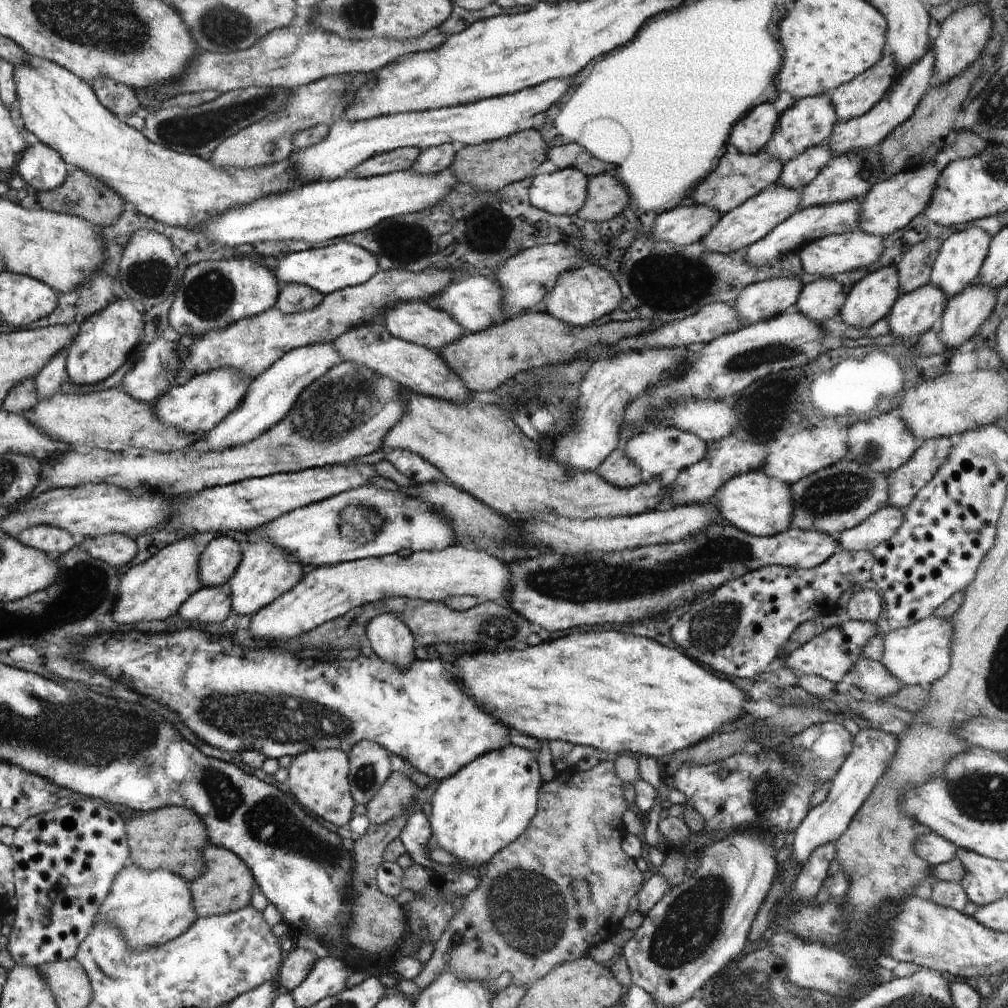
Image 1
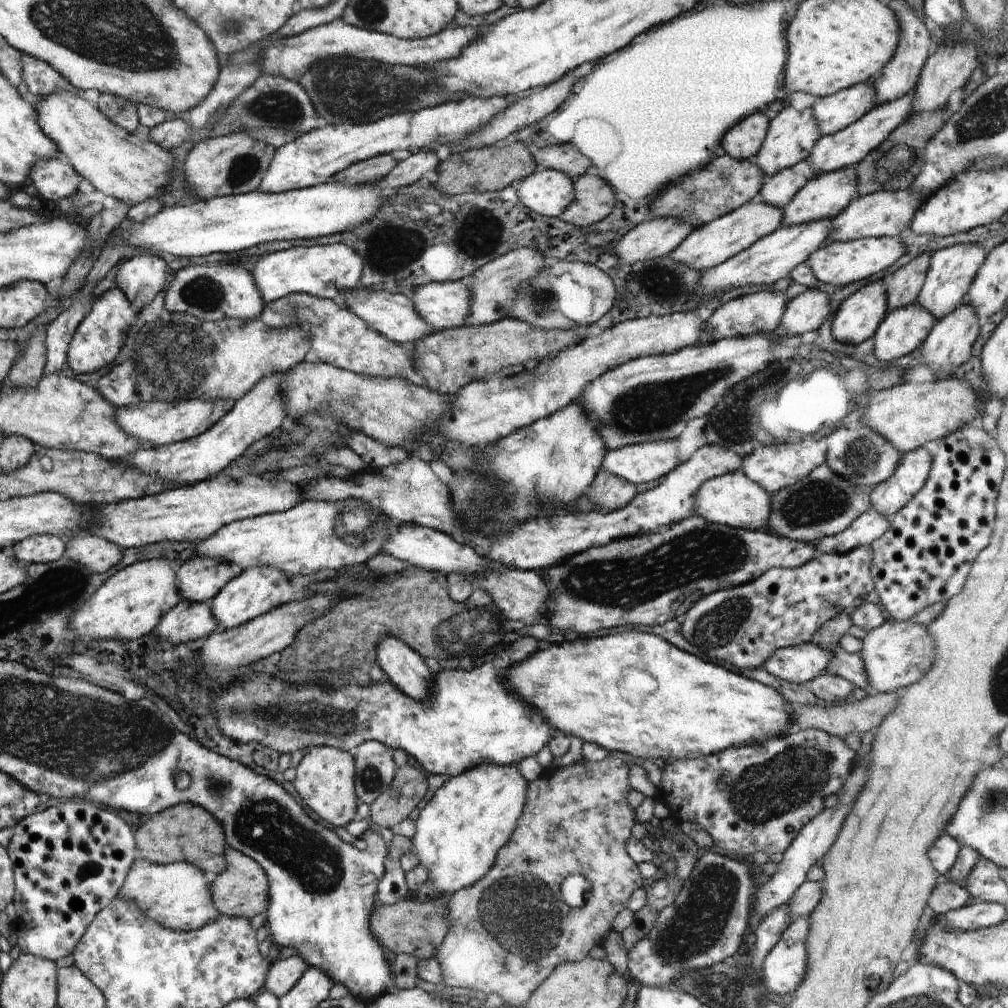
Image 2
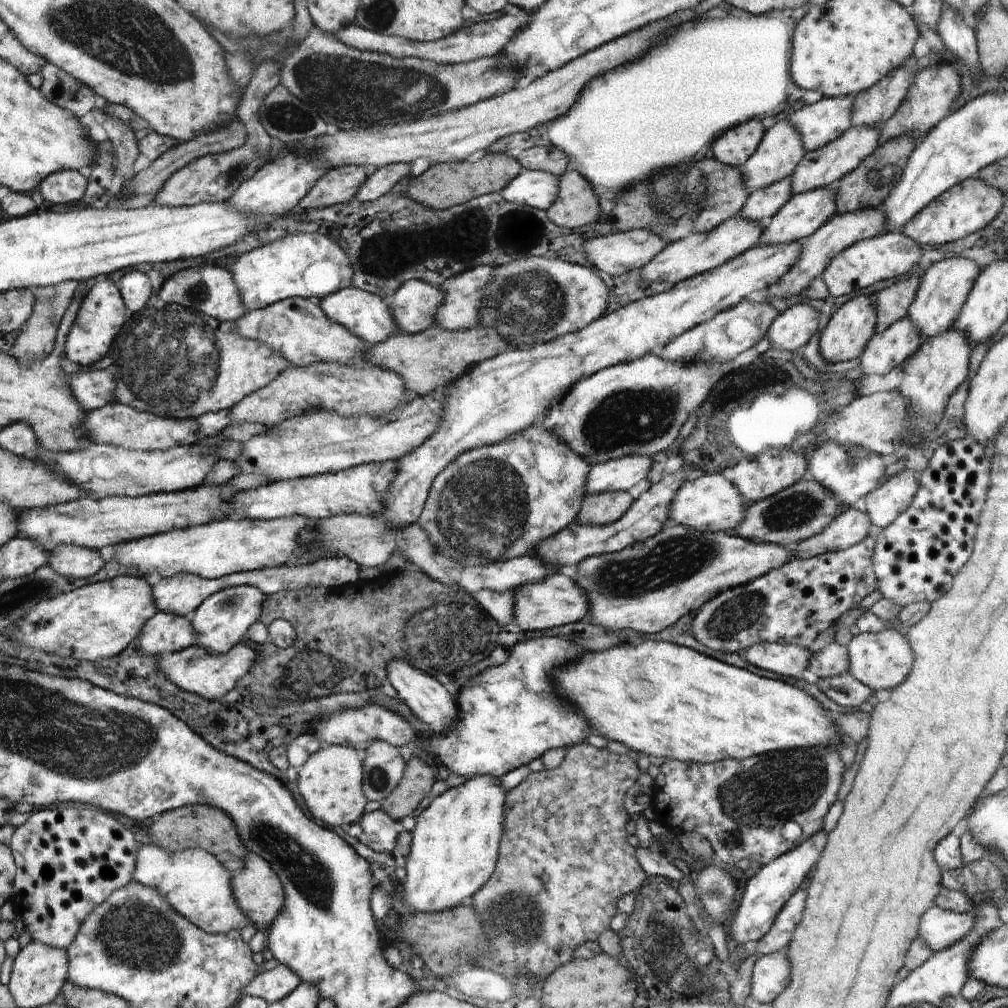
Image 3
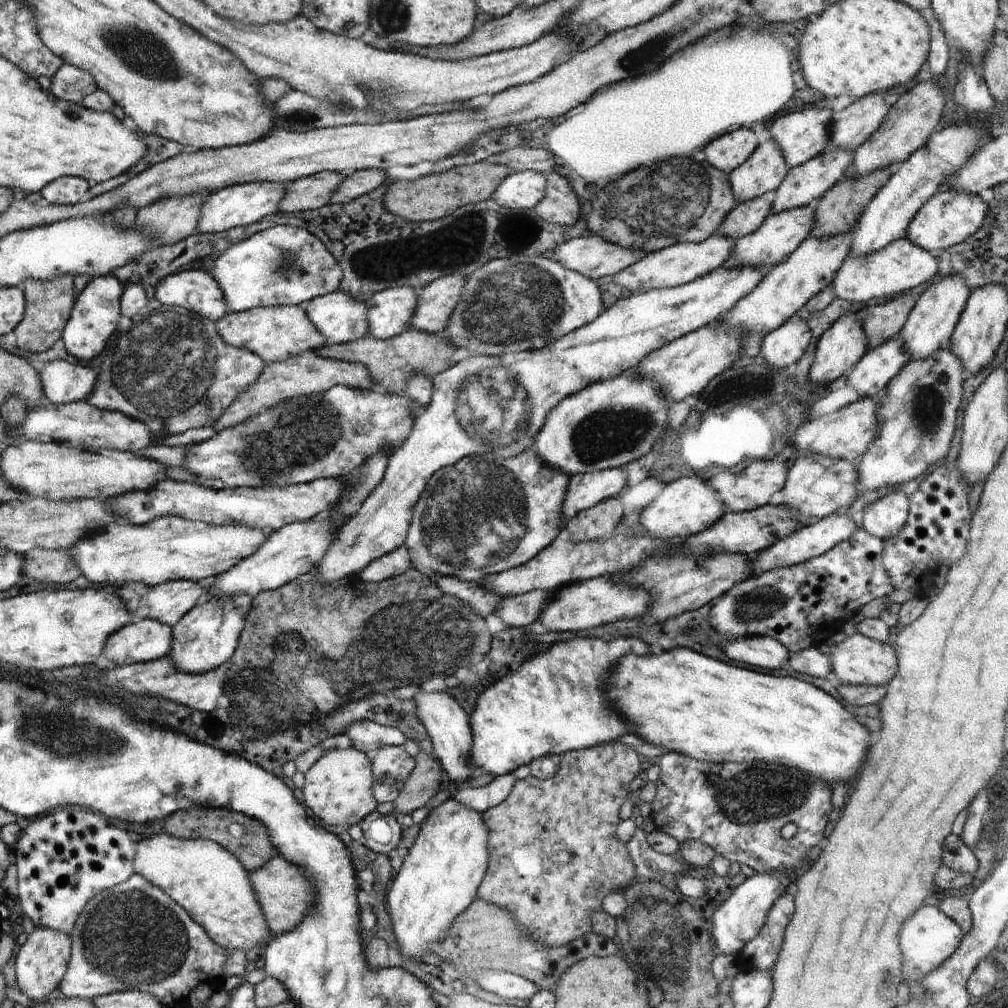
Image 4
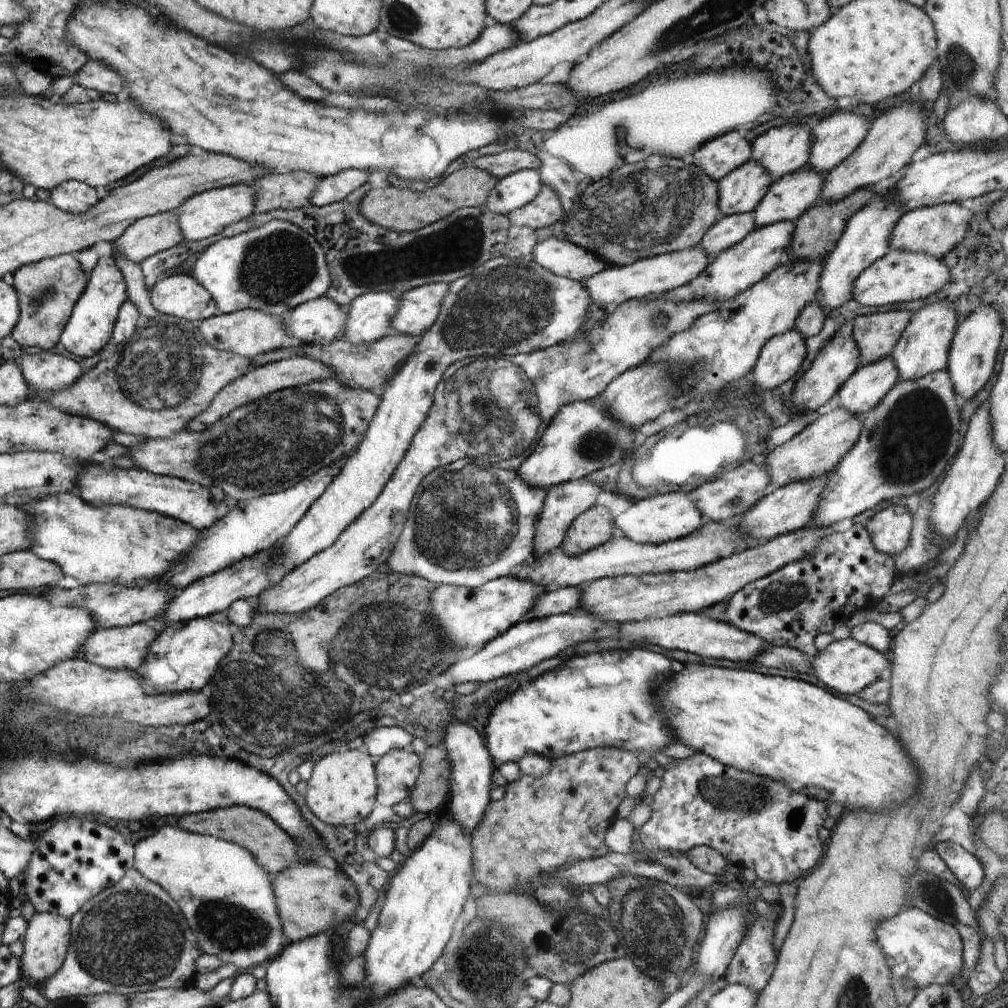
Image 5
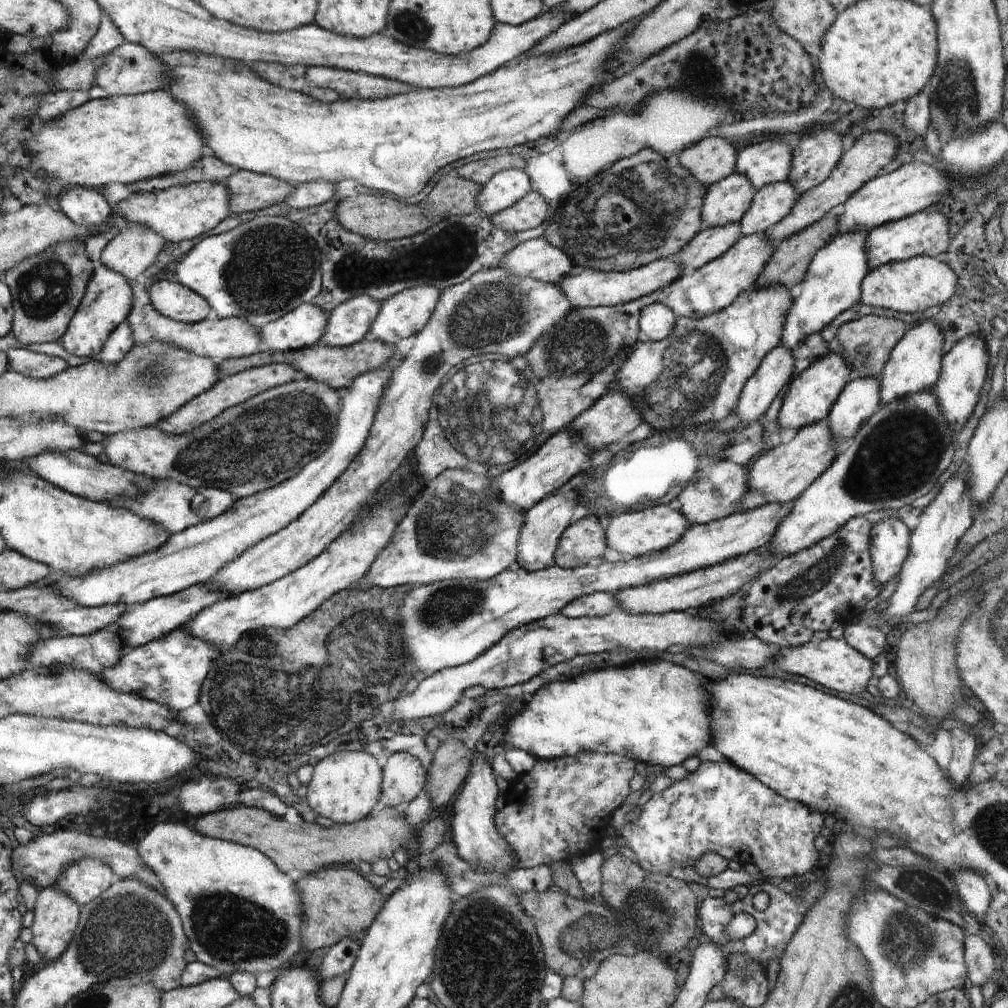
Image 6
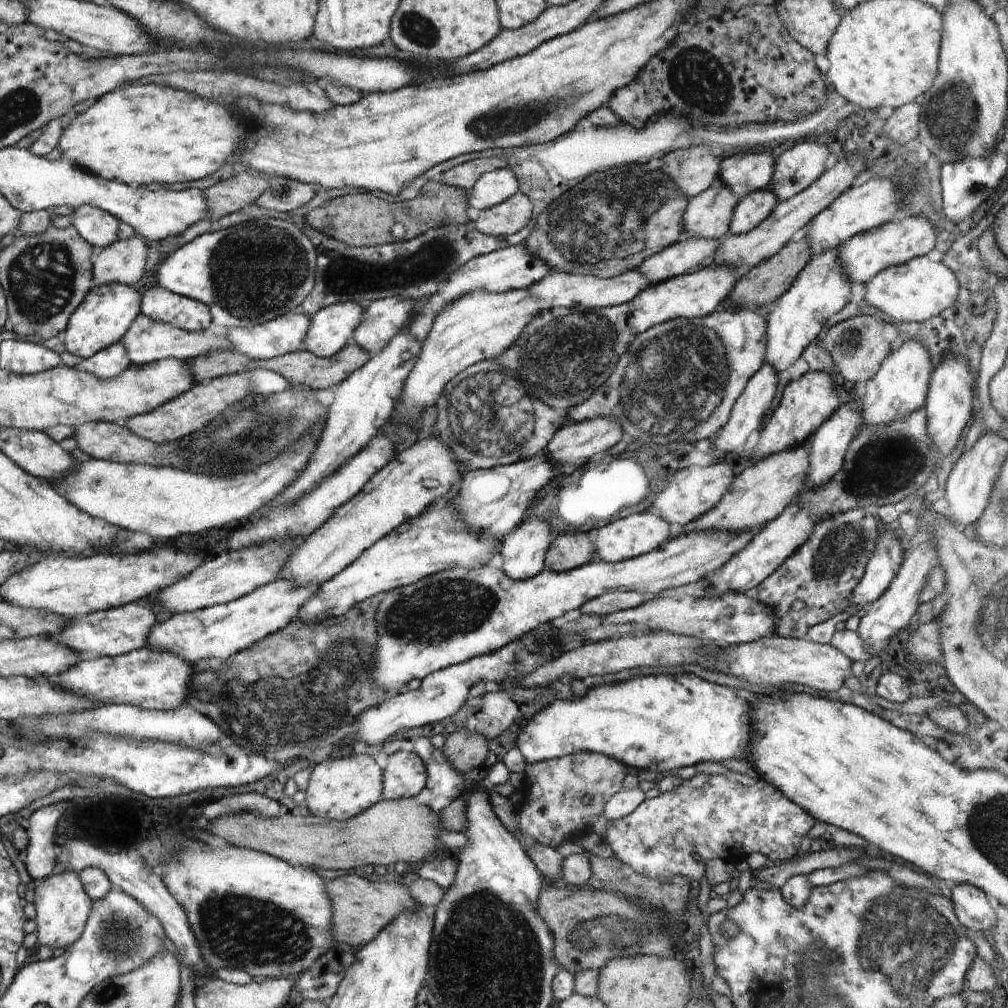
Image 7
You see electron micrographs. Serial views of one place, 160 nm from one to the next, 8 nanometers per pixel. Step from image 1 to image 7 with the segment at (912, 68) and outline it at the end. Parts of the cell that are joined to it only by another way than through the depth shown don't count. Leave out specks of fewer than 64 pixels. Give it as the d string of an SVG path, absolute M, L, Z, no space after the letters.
M768 189L756 190L746 197L741 197L732 214L730 232L733 235L747 234L767 218L776 206L776 196Z

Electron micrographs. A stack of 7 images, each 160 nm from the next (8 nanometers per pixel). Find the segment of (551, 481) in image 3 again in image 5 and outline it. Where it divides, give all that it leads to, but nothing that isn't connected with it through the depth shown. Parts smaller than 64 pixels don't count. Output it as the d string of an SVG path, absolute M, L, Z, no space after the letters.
M466 456L428 474L416 490L406 523L394 544L384 569L404 576L424 578L438 585L477 589L490 580L509 576L514 566L530 558L534 551L536 524L548 489L538 490L520 482L516 472L502 468L480 468L474 456Z

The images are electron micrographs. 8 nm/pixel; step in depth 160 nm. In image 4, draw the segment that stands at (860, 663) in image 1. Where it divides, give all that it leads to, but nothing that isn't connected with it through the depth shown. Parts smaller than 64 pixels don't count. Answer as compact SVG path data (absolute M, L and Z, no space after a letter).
M814 646L791 654L786 668L790 672L795 670L821 679L830 677L833 670L829 654L821 653Z

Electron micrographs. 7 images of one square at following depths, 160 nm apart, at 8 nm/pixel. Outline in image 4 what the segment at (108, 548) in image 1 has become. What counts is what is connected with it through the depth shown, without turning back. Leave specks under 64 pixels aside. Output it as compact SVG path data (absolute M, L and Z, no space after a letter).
M38 547L24 556L25 579L66 584L81 575L78 563L68 549Z

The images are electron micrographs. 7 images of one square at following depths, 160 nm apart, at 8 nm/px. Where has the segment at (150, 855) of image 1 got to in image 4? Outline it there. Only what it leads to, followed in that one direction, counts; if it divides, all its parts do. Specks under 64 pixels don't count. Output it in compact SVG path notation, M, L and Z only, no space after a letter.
M193 805L190 809L177 810L164 820L166 834L179 839L206 839L220 843L237 856L248 873L260 869L273 856L280 855L271 843L265 825L248 815L230 809Z

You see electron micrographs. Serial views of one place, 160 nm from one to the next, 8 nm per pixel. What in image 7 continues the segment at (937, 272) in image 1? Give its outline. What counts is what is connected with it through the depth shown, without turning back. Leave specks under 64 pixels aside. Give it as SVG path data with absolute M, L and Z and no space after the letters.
M908 340L892 351L874 377L866 382L866 394L861 404L864 425L888 426L890 422L908 418L908 414L923 408L933 370L930 354L920 342Z

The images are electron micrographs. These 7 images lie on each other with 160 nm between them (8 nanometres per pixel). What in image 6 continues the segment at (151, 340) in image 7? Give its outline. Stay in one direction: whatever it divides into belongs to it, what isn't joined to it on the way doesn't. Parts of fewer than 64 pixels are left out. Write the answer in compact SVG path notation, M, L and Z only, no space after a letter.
M136 280L133 286L134 306L128 316L127 324L133 332L135 343L145 343L150 339L166 341L171 345L182 347L185 351L208 357L216 362L236 357L247 357L266 350L266 341L260 333L247 322L238 317L224 317L223 319L205 319L197 323L183 323L160 314L149 299L149 285L145 280Z

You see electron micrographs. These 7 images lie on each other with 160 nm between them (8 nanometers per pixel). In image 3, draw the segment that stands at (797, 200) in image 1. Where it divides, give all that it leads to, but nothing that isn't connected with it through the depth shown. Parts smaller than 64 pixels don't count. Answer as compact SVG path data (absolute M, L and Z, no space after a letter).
M740 214L727 218L722 224L715 226L709 233L691 234L686 238L674 241L659 252L639 271L647 281L668 281L676 284L699 274L710 272L713 268L722 266L739 254L761 242L763 228L758 221L751 221Z

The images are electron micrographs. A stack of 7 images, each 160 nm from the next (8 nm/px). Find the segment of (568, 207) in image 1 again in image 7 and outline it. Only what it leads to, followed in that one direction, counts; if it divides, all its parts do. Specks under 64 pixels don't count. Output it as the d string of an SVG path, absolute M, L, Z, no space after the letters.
M497 169L482 174L467 194L467 204L476 210L492 208L519 192L516 176L510 169Z

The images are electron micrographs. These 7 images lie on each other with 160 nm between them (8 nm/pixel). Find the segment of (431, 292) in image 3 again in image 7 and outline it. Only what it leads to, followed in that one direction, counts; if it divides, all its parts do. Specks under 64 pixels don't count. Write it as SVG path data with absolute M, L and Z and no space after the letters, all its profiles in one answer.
M356 302L333 303L310 317L304 336L304 350L328 358L343 350L352 341L356 326L362 321L363 309Z

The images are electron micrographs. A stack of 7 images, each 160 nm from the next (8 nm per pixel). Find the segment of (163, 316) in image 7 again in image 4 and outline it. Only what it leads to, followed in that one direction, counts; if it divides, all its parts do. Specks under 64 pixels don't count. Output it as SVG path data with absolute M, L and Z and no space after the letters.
M181 270L164 277L156 285L155 297L164 306L182 306L214 323L231 312L217 279L202 270Z

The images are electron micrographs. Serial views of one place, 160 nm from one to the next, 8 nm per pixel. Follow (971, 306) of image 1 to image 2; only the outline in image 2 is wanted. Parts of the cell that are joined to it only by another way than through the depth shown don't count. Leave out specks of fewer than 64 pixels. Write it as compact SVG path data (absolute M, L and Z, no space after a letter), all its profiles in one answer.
M963 303L958 306L957 310L954 310L954 313L936 321L930 334L926 336L924 343L919 346L924 364L934 366L934 370L942 370L940 379L952 377L954 372L958 370L958 366L962 366L964 362L970 360L973 346L978 339L980 331L981 319L977 317L970 305Z

